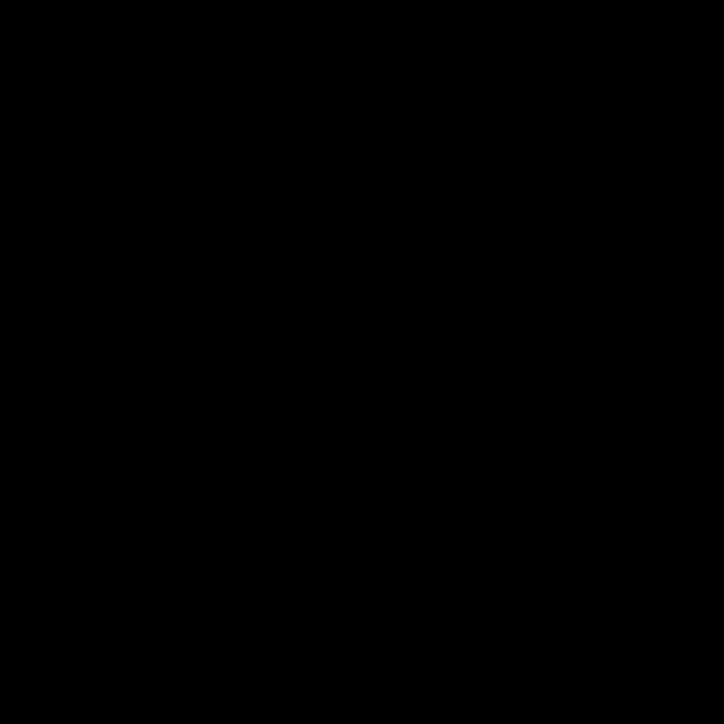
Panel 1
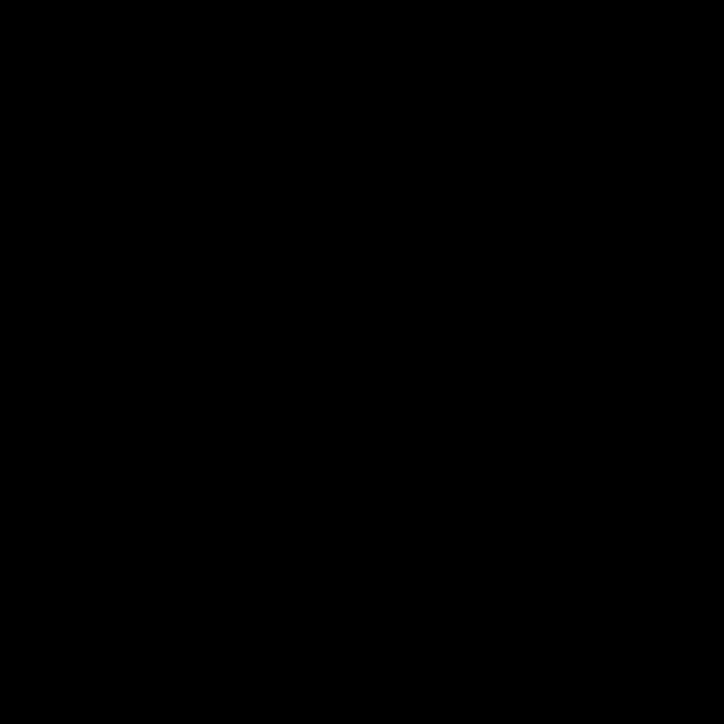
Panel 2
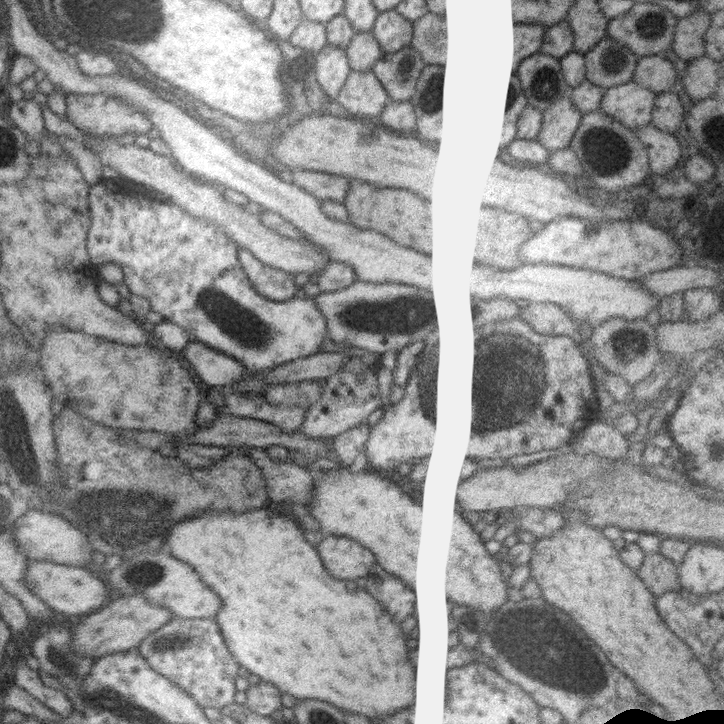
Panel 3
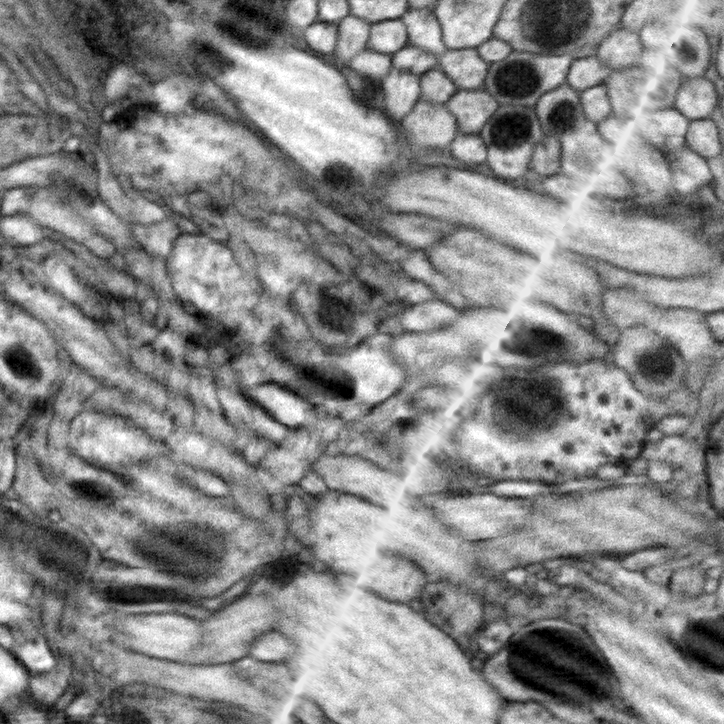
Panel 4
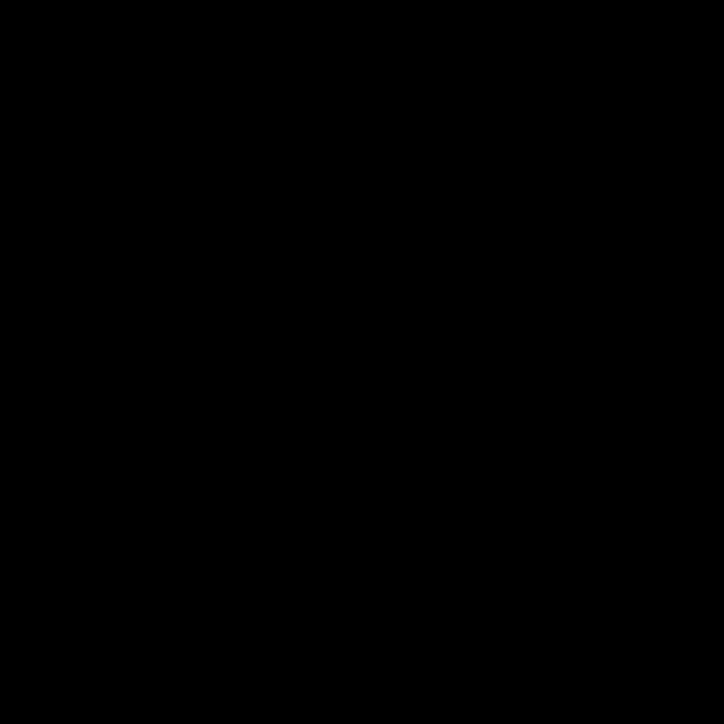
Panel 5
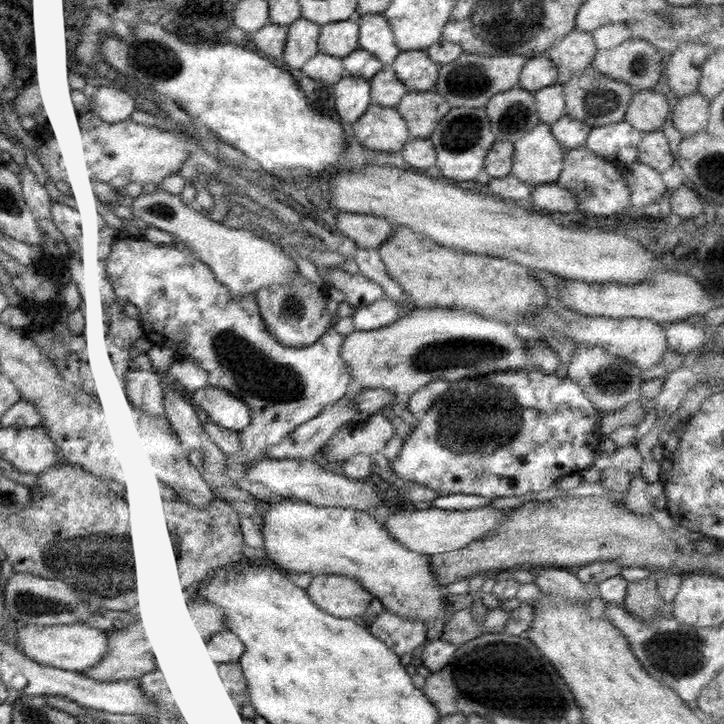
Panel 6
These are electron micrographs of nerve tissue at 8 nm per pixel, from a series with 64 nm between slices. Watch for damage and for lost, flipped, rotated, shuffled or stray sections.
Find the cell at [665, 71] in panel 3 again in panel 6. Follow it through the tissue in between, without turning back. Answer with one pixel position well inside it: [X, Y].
[648, 110]

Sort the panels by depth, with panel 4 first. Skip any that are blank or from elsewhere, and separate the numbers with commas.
4, 6, 3

